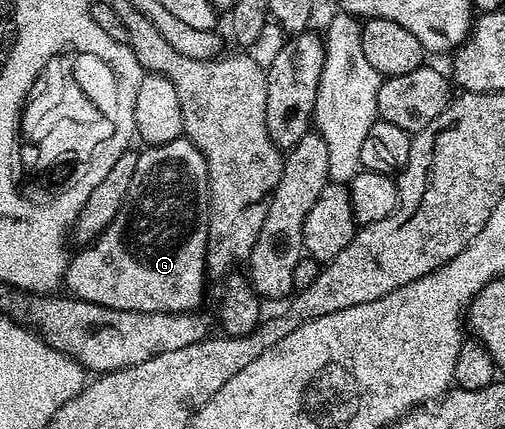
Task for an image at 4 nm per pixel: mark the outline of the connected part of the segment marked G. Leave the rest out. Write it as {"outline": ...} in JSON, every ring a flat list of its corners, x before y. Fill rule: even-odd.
{"outline":[[180,138,173,142,147,146,139,152,137,170,133,170,133,182,127,187,127,197,123,199,121,210,113,222,92,243,80,247,79,253,70,257,67,272,62,283,66,291,76,300,87,300,91,304,104,304,110,308,133,310,134,312,193,312,203,300,203,280,207,276,207,167,203,155,193,146,193,142]]}

